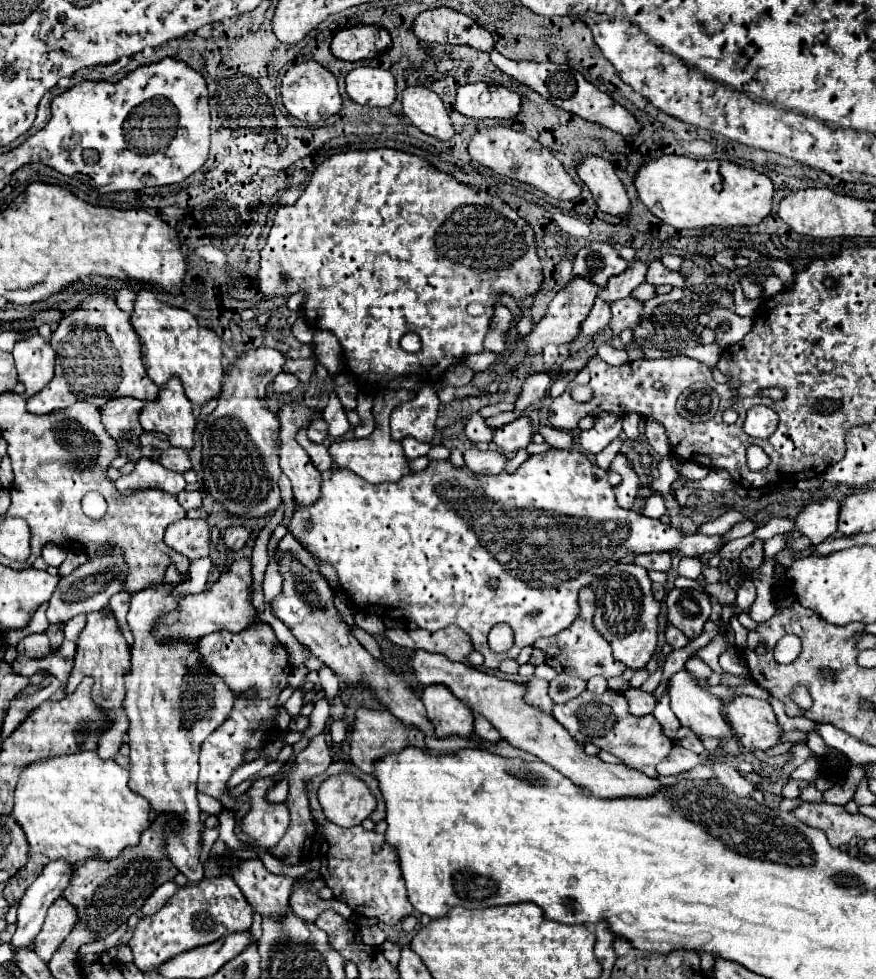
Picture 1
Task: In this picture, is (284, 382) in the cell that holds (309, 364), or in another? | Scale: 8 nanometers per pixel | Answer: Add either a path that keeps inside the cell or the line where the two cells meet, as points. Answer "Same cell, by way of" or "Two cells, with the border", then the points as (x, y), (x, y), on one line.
Two cells, with the border (283, 370), (285, 372), (293, 373), (294, 375), (296, 375), (296, 377), (298, 377), (298, 379), (302, 382), (302, 385)

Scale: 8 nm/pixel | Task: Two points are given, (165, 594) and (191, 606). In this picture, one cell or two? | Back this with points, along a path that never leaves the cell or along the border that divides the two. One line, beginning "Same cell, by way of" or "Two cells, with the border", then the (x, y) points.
Two cells, with the border (187, 595), (185, 599), (179, 602), (176, 610), (160, 619), (156, 637), (159, 640), (172, 638), (197, 639), (198, 641)

